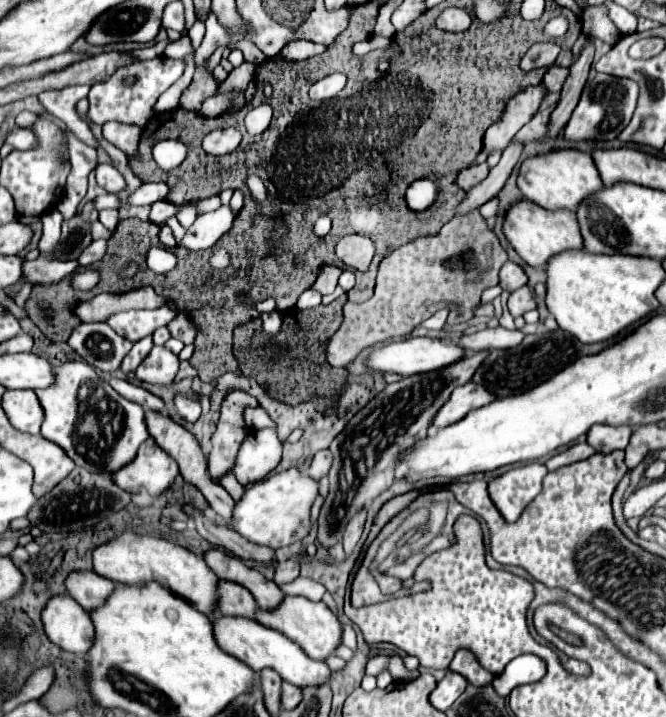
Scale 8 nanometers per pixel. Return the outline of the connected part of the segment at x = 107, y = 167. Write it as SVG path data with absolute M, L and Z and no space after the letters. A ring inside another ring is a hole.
M98 162L98 166L94 168L94 174L96 174L96 180L102 188L106 188L108 192L120 192L124 190L124 178L122 174L114 168L112 162Z

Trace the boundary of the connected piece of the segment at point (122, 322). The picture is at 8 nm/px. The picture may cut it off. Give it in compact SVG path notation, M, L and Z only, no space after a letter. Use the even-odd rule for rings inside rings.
M164 304L154 310L126 310L112 314L106 324L110 324L122 338L138 342L144 336L150 336L156 328L166 326L176 316L174 306Z

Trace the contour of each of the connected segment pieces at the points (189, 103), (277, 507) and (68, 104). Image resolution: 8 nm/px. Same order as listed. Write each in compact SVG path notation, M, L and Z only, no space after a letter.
M198 70L198 72L194 74L192 84L184 90L184 94L182 94L182 98L180 98L180 106L198 112L202 100L208 98L208 96L212 96L214 92L216 92L216 86L210 86L210 84L208 84L208 76L204 76L204 72Z
M290 468L286 472L278 472L266 480L260 480L258 484L246 486L242 500L234 504L232 518L230 520L218 518L218 524L238 532L242 538L254 544L278 550L296 540L302 540L310 532L310 506L316 494L318 482L308 476L302 476L296 468Z
M82 84L82 86L66 86L62 90L52 90L52 92L44 92L40 94L40 102L44 104L44 108L54 116L60 118L70 130L74 130L74 134L78 134L80 140L84 140L90 146L98 146L96 138L92 136L88 122L78 114L76 110L76 102L86 98L90 92L90 86Z

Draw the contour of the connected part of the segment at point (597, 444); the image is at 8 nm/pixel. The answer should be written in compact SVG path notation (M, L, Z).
M594 424L586 440L590 446L596 448L596 452L612 452L612 450L624 450L634 434L632 426L608 426L608 424Z

